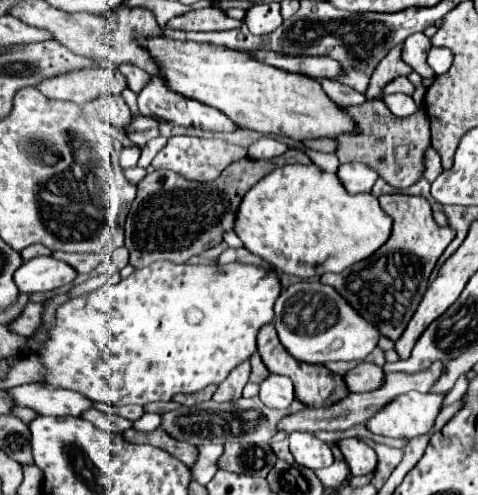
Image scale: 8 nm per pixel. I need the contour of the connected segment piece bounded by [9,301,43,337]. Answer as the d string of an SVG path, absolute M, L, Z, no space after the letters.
M29 301L21 313L21 317L17 321L13 321L9 325L11 331L15 333L21 333L21 335L27 335L31 337L39 327L41 327L41 313L43 313L43 303L33 303Z

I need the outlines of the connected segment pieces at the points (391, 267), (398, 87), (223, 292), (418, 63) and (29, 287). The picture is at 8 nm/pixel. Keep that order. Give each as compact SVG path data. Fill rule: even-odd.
M401 193L381 195L379 203L381 209L393 219L389 241L371 257L355 263L351 269L321 275L321 283L331 285L365 321L379 327L381 335L397 341L417 311L425 295L429 275L445 247L453 241L455 231L449 227L439 227L433 221L431 205L423 197Z
M395 77L393 81L389 81L385 87L383 87L383 93L389 95L389 93L407 93L411 95L413 93L413 85L407 77Z
M167 261L153 263L145 269L139 269L131 273L127 279L123 279L117 285L103 285L101 289L95 289L83 297L69 299L57 309L55 327L45 343L45 347L39 351L43 365L47 367L45 383L51 387L65 387L73 389L77 393L83 393L91 401L101 401L107 405L145 405L151 401L169 401L177 393L197 393L203 387L215 383L219 385L239 363L247 361L255 353L255 339L263 325L273 321L273 303L281 293L281 279L277 269L265 269L257 265L245 265L245 263L229 263L229 265L175 265Z
M415 33L409 39L405 39L403 47L403 61L411 65L423 79L433 79L435 73L427 65L427 53L431 49L431 39L425 33Z
M33 257L15 271L15 283L21 293L47 293L67 287L77 277L77 271L53 257Z

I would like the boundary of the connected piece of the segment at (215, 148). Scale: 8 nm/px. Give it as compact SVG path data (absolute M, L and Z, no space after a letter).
M171 137L167 141L167 145L157 153L157 157L153 159L153 167L155 169L171 169L175 173L179 173L181 177L189 179L189 181L199 181L199 183L209 183L213 179L217 179L221 175L221 171L233 163L239 161L247 155L247 149L237 147L237 145L229 145L221 139L201 139L201 137Z

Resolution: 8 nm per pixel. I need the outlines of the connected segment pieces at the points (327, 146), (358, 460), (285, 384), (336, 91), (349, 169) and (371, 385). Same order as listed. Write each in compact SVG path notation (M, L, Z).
M313 139L313 141L303 141L309 149L323 151L323 153L337 153L337 141L333 139Z
M349 437L349 439L341 439L337 445L349 465L351 475L369 475L377 469L375 451L369 445L365 445L363 441Z
M269 375L261 381L259 385L259 399L273 409L285 409L295 401L293 395L293 385L289 381L289 377L283 375Z
M323 79L321 81L321 87L325 89L325 93L337 101L339 105L343 107L351 107L351 105L361 105L365 101L365 95L355 91L353 87L345 85L345 83L339 83L339 81L333 81L333 79Z
M343 163L337 171L337 177L341 179L341 183L351 195L371 193L375 181L379 179L379 175L373 169L361 163Z
M359 363L351 371L345 373L345 383L349 391L363 393L363 391L375 391L385 383L385 371L379 365L373 363Z

